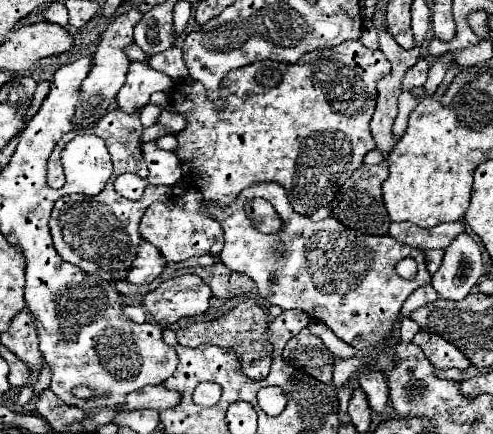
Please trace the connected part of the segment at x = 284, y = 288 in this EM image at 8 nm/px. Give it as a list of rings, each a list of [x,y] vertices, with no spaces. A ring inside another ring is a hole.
[[[276,183],[244,189],[228,209],[216,205],[212,207],[210,203],[204,203],[204,209],[222,221],[226,245],[220,253],[220,261],[228,265],[228,269],[248,275],[256,283],[258,293],[272,305],[306,311],[312,319],[326,323],[344,343],[356,349],[376,345],[386,347],[388,343],[384,341],[392,339],[392,329],[400,317],[404,301],[412,295],[412,291],[428,285],[432,279],[426,269],[422,249],[402,245],[390,235],[376,237],[356,233],[334,217],[312,221],[304,215],[298,215],[288,203],[284,189],[280,189]],[[254,197],[264,197],[270,201],[280,215],[282,229],[278,233],[266,235],[250,225],[246,211],[240,207],[240,199]],[[276,241],[284,241],[284,255],[272,253],[272,245]],[[406,257],[412,257],[418,265],[414,279],[402,279],[396,273],[396,263]]]

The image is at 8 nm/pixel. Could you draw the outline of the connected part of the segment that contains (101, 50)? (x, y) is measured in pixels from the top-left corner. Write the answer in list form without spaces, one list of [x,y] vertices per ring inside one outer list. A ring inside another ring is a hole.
[[[130,9],[128,13],[132,13],[132,21],[112,21],[108,25],[108,29],[102,33],[102,41],[98,43],[98,49],[96,49],[94,59],[92,59],[92,69],[90,69],[88,77],[84,79],[82,89],[80,89],[80,105],[78,108],[75,107],[74,122],[76,124],[96,123],[102,119],[110,111],[110,107],[114,105],[116,93],[120,91],[120,87],[126,81],[130,59],[124,53],[124,49],[132,43],[134,25],[142,19],[142,13],[138,9]]]

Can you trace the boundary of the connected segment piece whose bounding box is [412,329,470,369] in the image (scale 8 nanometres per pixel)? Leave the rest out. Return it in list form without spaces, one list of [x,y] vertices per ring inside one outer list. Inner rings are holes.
[[[418,331],[412,339],[414,345],[418,345],[424,355],[428,357],[428,361],[436,367],[436,369],[468,369],[470,361],[464,357],[462,351],[458,351],[452,343],[448,343],[446,339],[442,339],[440,335],[428,333],[428,331]]]

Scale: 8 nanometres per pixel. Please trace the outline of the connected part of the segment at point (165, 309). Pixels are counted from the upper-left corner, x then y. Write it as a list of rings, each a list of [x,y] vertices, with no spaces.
[[[182,275],[164,281],[156,291],[144,297],[144,309],[162,325],[176,323],[182,317],[202,315],[210,303],[210,289],[196,275]]]

